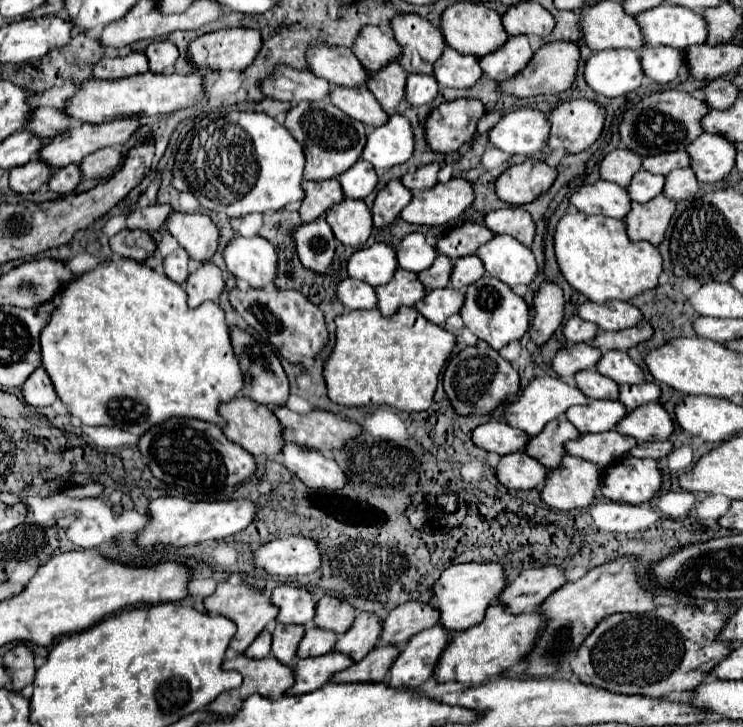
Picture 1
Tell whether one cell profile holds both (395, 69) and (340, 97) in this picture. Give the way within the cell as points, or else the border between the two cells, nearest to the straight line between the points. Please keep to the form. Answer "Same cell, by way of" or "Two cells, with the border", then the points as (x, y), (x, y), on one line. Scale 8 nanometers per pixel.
Two cells, with the border (366, 86), (377, 98), (381, 107), (387, 112), (387, 115), (390, 116)

